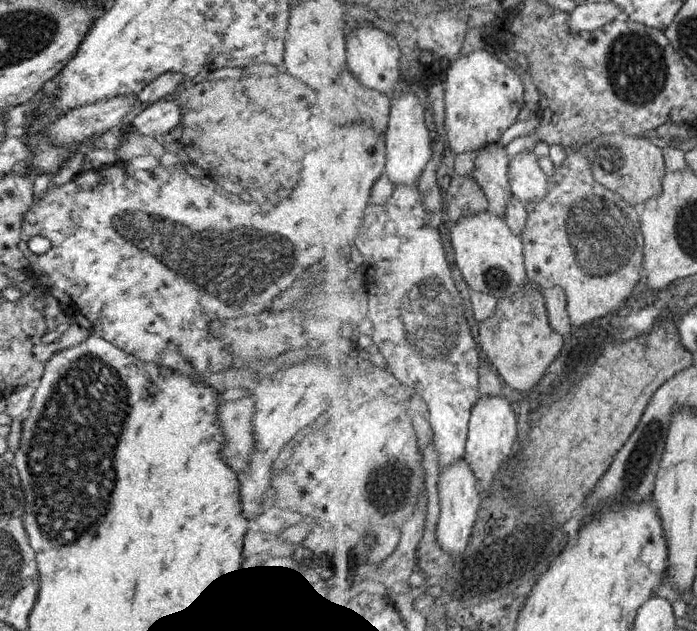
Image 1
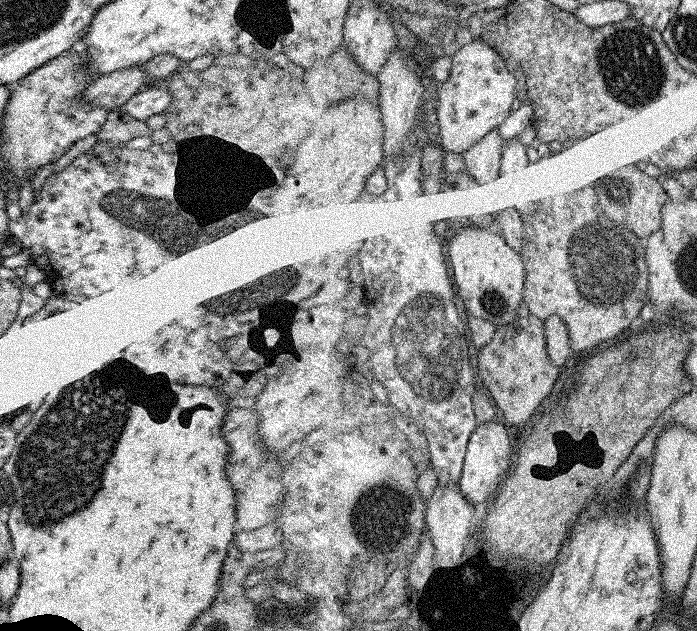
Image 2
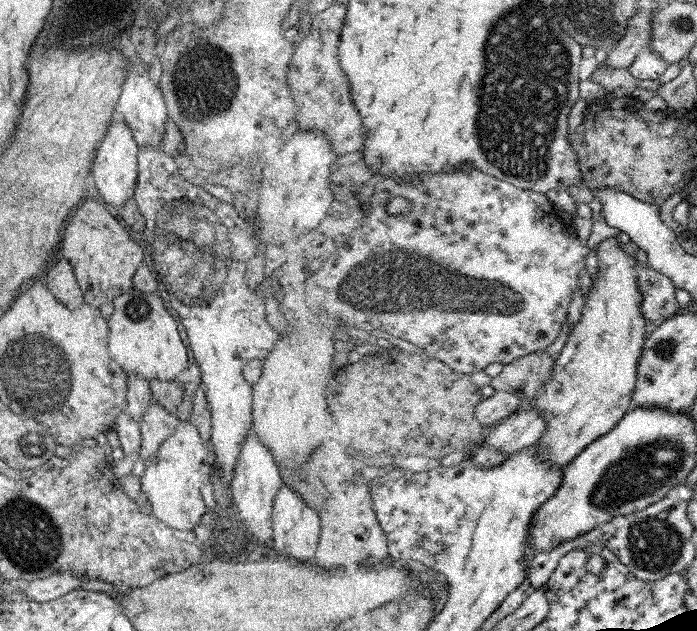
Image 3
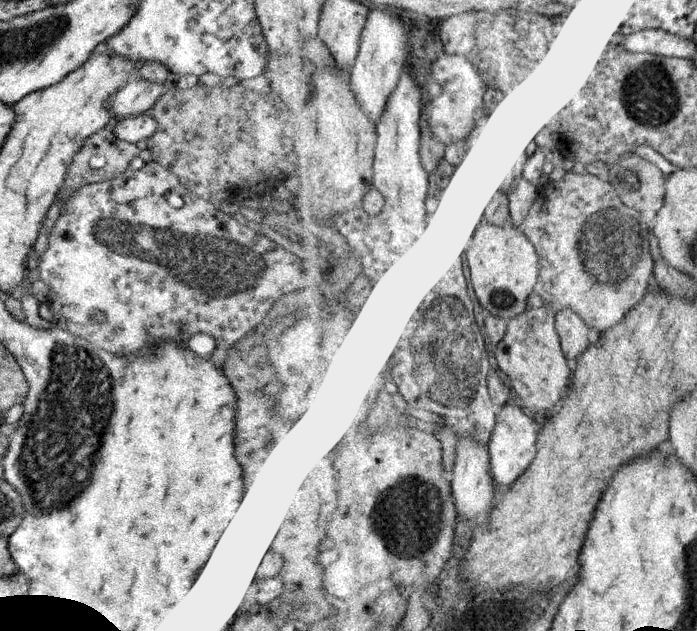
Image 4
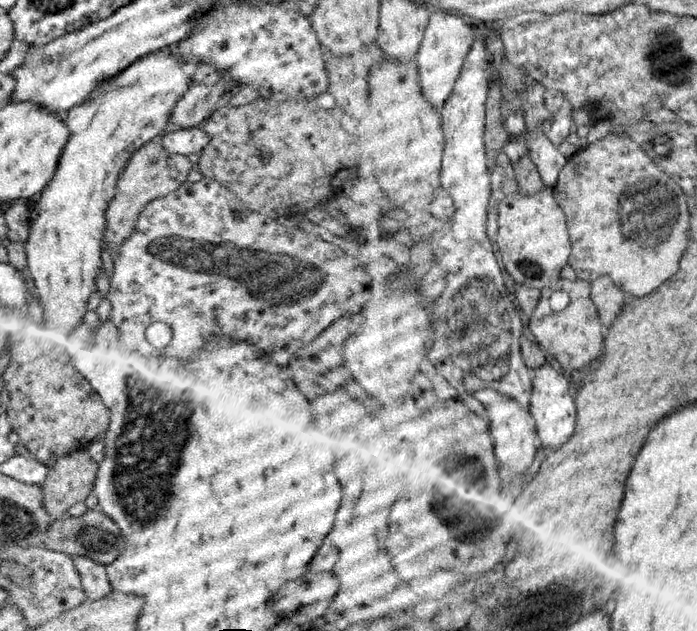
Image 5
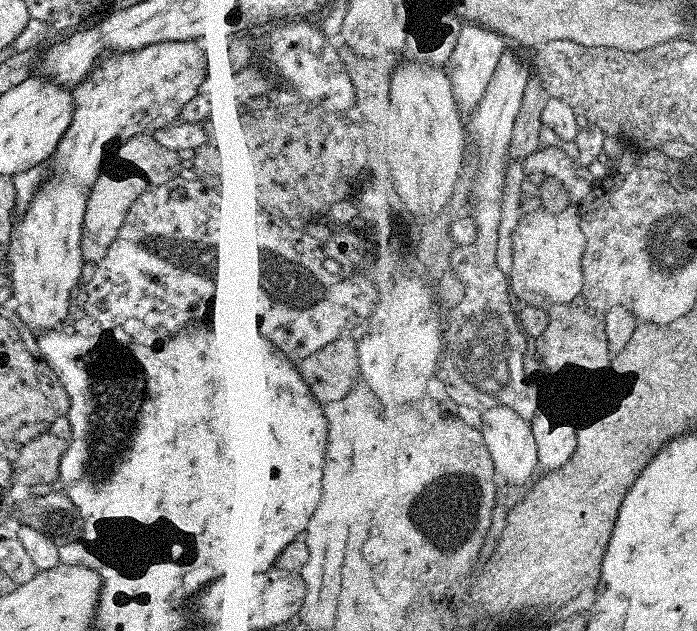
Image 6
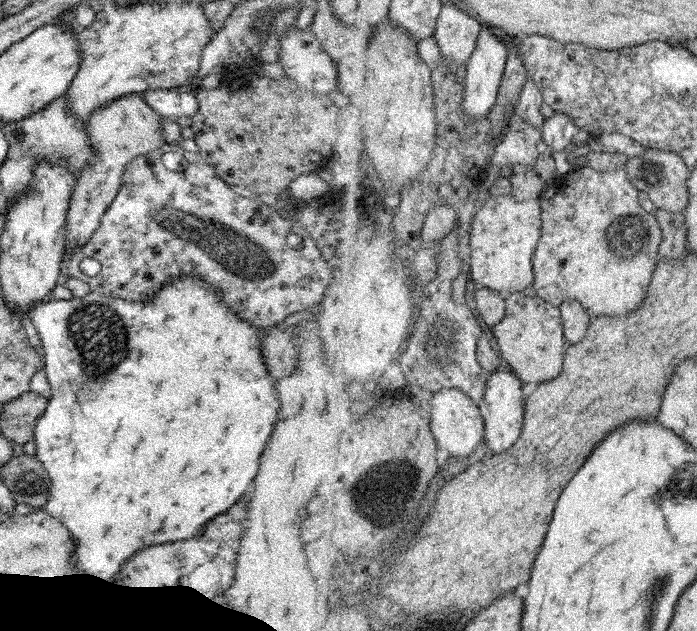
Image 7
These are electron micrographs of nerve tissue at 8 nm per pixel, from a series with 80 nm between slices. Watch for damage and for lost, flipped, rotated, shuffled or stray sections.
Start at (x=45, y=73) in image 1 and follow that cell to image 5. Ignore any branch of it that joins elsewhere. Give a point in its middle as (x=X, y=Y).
(x=59, y=76)

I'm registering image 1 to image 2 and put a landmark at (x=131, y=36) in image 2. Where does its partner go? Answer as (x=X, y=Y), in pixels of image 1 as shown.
(x=133, y=51)

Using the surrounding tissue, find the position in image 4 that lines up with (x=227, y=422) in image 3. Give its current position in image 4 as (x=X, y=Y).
(x=399, y=152)

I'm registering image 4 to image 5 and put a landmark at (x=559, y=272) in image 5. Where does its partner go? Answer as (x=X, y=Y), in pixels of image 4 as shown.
(x=524, y=298)

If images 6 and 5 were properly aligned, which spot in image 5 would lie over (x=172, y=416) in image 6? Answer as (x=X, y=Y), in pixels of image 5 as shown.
(x=216, y=423)

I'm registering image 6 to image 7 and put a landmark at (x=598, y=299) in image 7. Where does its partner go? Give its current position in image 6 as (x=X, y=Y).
(x=647, y=301)

